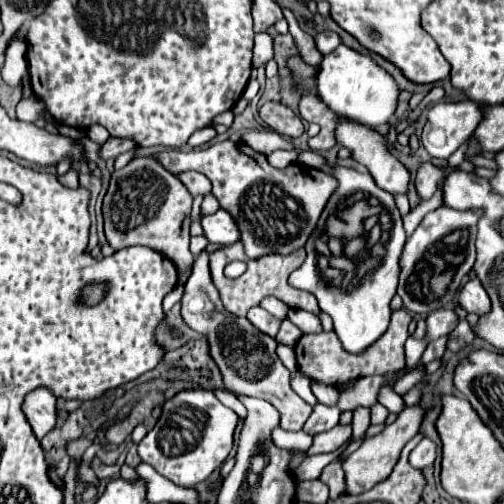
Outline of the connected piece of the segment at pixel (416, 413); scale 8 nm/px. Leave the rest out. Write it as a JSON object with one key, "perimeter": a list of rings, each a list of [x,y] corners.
{"perimeter":[[[416,404],[416,406],[410,406],[410,408],[404,408],[396,422],[388,424],[380,434],[376,436],[368,436],[362,446],[352,452],[346,460],[344,460],[344,480],[346,480],[346,494],[362,494],[362,492],[368,492],[372,486],[376,486],[378,482],[382,482],[384,478],[390,476],[390,472],[394,470],[396,462],[398,462],[398,456],[400,456],[400,450],[404,448],[404,444],[418,434],[418,428],[420,428],[420,422],[422,422],[422,416],[424,416],[424,410]]]}

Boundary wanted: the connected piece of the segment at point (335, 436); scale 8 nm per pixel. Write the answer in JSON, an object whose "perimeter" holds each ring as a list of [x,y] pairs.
{"perimeter":[[[334,426],[332,430],[320,432],[314,436],[312,446],[308,448],[306,456],[314,456],[314,454],[324,454],[324,452],[336,452],[340,450],[352,436],[352,426]]]}

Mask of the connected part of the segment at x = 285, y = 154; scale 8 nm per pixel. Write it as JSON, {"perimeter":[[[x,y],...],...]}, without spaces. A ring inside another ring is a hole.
{"perimeter":[[[276,150],[276,152],[272,152],[272,154],[268,156],[268,162],[270,162],[272,166],[276,166],[278,170],[284,170],[284,168],[288,168],[290,164],[294,164],[296,158],[298,158],[298,154],[296,154],[294,150]]]}

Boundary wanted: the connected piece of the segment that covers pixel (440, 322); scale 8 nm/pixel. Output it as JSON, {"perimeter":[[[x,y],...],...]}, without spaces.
{"perimeter":[[[440,308],[440,310],[432,312],[432,314],[428,314],[426,324],[428,324],[426,338],[432,342],[432,340],[436,340],[436,338],[440,338],[444,334],[450,334],[458,324],[458,316],[450,308]]]}

